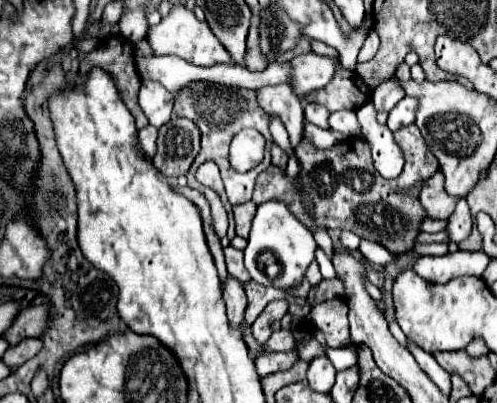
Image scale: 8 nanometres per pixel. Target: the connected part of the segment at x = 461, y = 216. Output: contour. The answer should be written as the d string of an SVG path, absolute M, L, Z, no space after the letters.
M460 199L456 203L454 213L448 219L448 225L446 225L448 241L462 241L462 239L466 239L470 235L470 229L472 229L472 215L470 215L470 209L468 209L466 201Z

